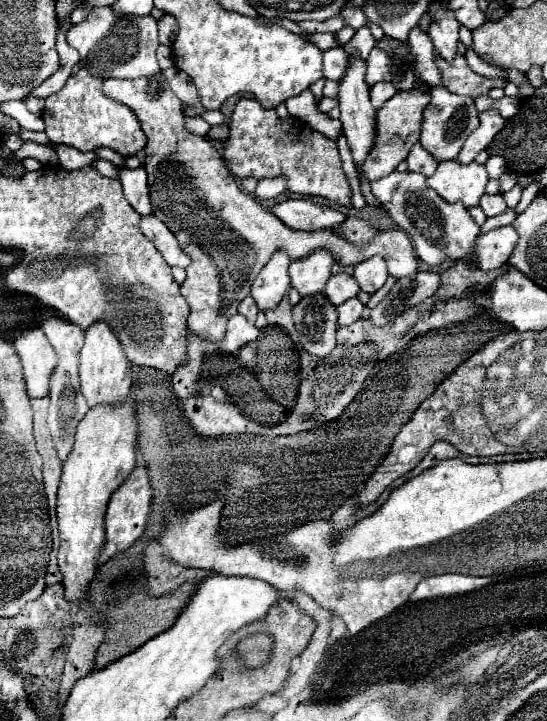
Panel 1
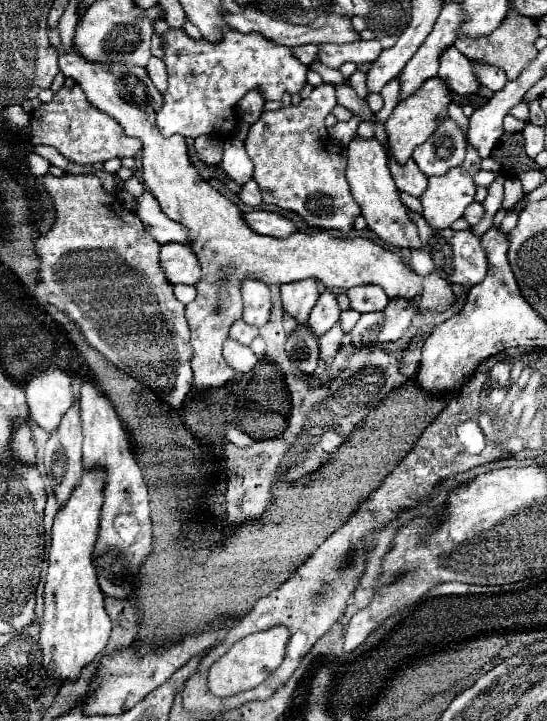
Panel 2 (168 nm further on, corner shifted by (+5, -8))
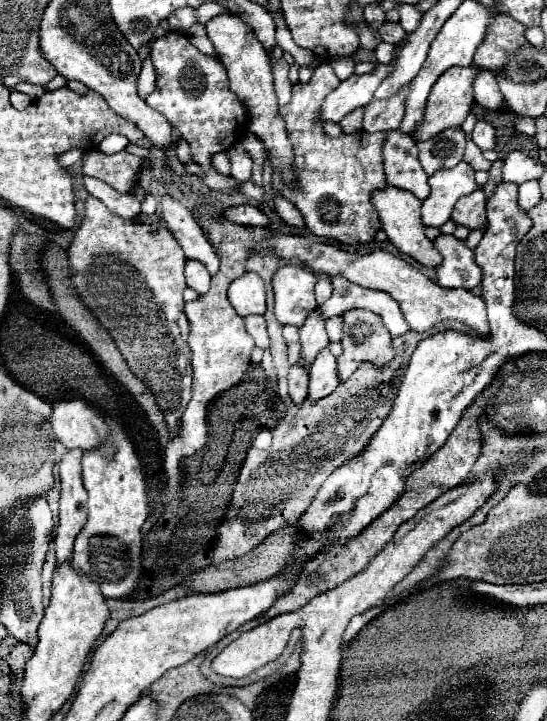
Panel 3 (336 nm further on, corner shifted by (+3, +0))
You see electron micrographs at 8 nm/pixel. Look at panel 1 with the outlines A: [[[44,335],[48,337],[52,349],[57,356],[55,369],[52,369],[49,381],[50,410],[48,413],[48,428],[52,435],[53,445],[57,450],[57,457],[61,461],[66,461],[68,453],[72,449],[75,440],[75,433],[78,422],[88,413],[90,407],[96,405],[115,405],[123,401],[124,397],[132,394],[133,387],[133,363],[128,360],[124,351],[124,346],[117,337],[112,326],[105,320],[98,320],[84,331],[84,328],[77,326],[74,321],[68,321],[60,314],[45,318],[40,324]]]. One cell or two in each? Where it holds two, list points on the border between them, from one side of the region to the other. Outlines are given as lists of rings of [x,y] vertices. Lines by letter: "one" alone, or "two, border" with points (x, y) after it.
A: two, border (85, 331), (84, 341), (78, 353), (78, 377), (81, 393), (90, 406)

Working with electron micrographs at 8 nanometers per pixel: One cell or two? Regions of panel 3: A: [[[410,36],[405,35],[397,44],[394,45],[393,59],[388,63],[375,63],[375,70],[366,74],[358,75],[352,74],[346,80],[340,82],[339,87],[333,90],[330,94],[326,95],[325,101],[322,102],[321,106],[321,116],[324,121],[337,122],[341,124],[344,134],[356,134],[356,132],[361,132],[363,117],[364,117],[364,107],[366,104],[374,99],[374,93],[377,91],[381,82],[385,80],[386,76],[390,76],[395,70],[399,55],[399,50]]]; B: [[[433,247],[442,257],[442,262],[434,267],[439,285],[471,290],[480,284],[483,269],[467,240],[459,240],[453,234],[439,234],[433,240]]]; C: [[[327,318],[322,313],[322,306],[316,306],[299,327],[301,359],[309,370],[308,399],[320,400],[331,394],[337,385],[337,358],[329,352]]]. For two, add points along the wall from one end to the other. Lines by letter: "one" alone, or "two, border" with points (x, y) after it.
A: two, border (363, 107), (355, 107), (337, 122)
B: one
C: two, border (328, 345), (326, 344), (316, 354), (309, 367)

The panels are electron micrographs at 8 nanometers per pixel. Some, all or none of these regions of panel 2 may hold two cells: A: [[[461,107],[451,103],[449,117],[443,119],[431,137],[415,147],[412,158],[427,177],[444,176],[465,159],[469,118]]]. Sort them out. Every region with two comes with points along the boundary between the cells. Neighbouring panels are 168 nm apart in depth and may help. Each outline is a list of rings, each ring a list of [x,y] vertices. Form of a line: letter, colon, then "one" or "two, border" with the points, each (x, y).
A: two, border (448, 118), (450, 117), (457, 124), (466, 139)

